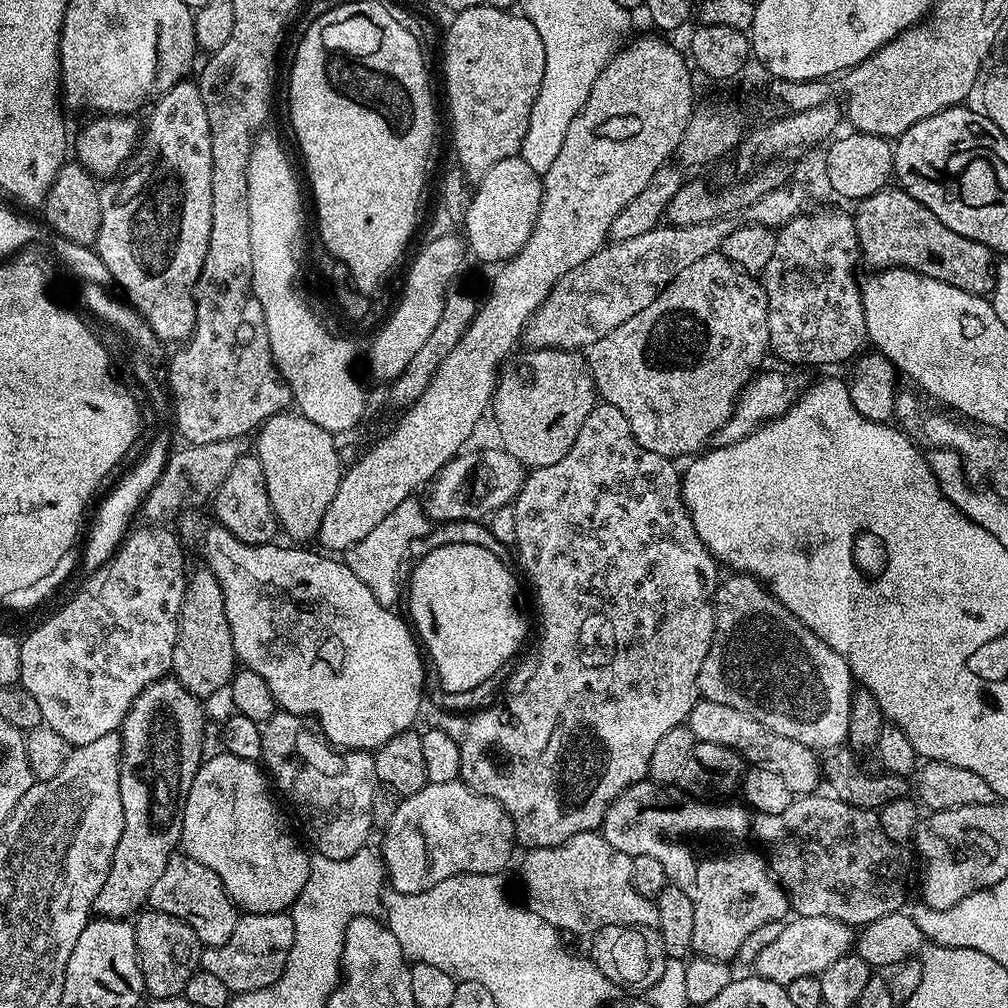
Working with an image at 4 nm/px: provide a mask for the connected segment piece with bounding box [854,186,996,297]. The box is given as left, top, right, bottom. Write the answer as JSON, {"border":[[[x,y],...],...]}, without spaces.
{"border":[[[889,186],[870,194],[866,199],[855,205],[854,219],[856,233],[860,243],[860,254],[863,263],[869,264],[869,269],[883,270],[885,268],[909,268],[923,276],[938,278],[938,282],[946,282],[950,286],[958,286],[958,290],[966,290],[966,294],[987,297],[996,281],[994,253],[982,242],[974,242],[970,238],[962,238],[962,234],[954,234],[950,226],[942,226],[938,218],[922,202],[918,202],[903,188]]]}

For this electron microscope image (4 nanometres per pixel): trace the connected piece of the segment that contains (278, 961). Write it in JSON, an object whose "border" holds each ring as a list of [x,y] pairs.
{"border":[[[288,912],[241,915],[234,926],[234,934],[226,942],[205,947],[200,954],[200,968],[219,978],[229,993],[249,992],[269,988],[282,974],[286,958],[294,946],[294,922]]]}

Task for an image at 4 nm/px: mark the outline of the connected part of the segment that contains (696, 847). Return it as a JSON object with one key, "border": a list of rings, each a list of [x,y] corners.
{"border":[[[641,782],[627,788],[606,810],[602,834],[614,850],[622,850],[622,854],[631,857],[650,854],[650,858],[655,858],[666,869],[669,881],[677,884],[690,897],[690,902],[694,902],[693,953],[728,962],[739,957],[742,942],[746,942],[757,926],[783,921],[789,915],[790,905],[784,887],[773,876],[767,859],[755,847],[736,848],[732,852],[732,840],[744,840],[750,836],[750,812],[739,803],[724,803],[728,802],[705,802],[672,786]]]}

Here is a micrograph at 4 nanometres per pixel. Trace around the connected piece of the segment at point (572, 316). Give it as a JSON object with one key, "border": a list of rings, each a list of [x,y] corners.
{"border":[[[728,218],[719,220],[707,220],[698,224],[669,224],[658,226],[654,230],[646,230],[646,234],[638,234],[638,238],[626,238],[626,242],[608,242],[603,248],[599,248],[582,266],[574,266],[564,275],[550,290],[550,294],[538,306],[538,310],[528,320],[522,337],[523,343],[529,349],[534,348],[558,348],[561,350],[587,350],[592,347],[598,338],[606,338],[610,330],[618,330],[622,322],[634,318],[686,266],[698,262],[698,258],[706,258],[706,254],[714,254],[721,251],[725,238],[732,232],[733,221]]]}

